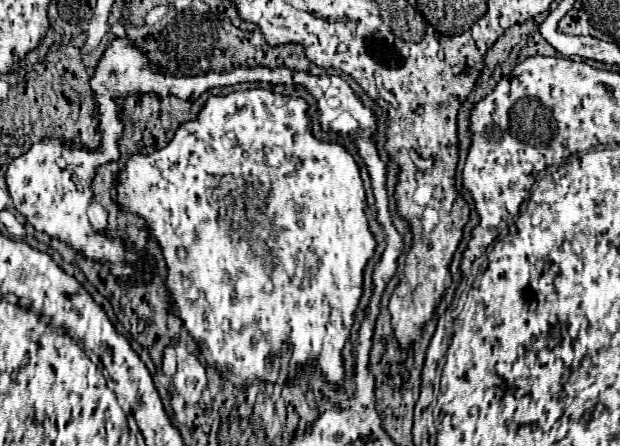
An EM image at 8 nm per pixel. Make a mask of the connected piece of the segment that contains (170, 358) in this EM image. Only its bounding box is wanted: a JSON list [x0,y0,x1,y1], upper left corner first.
[163,346,177,378]

